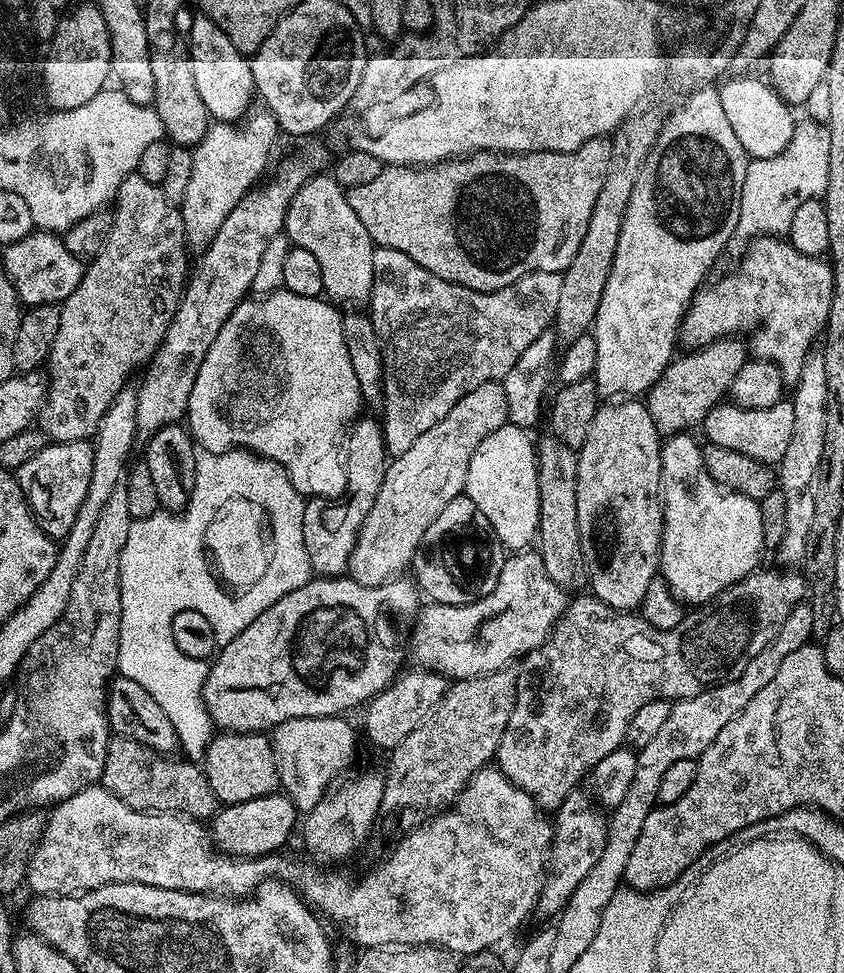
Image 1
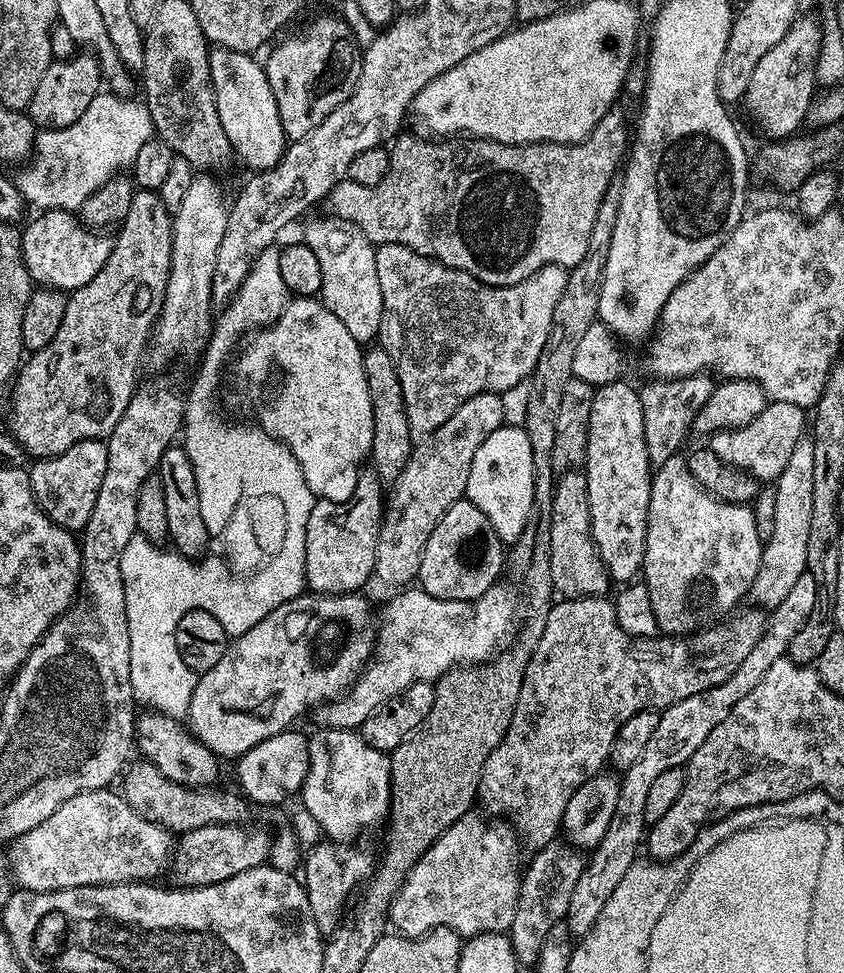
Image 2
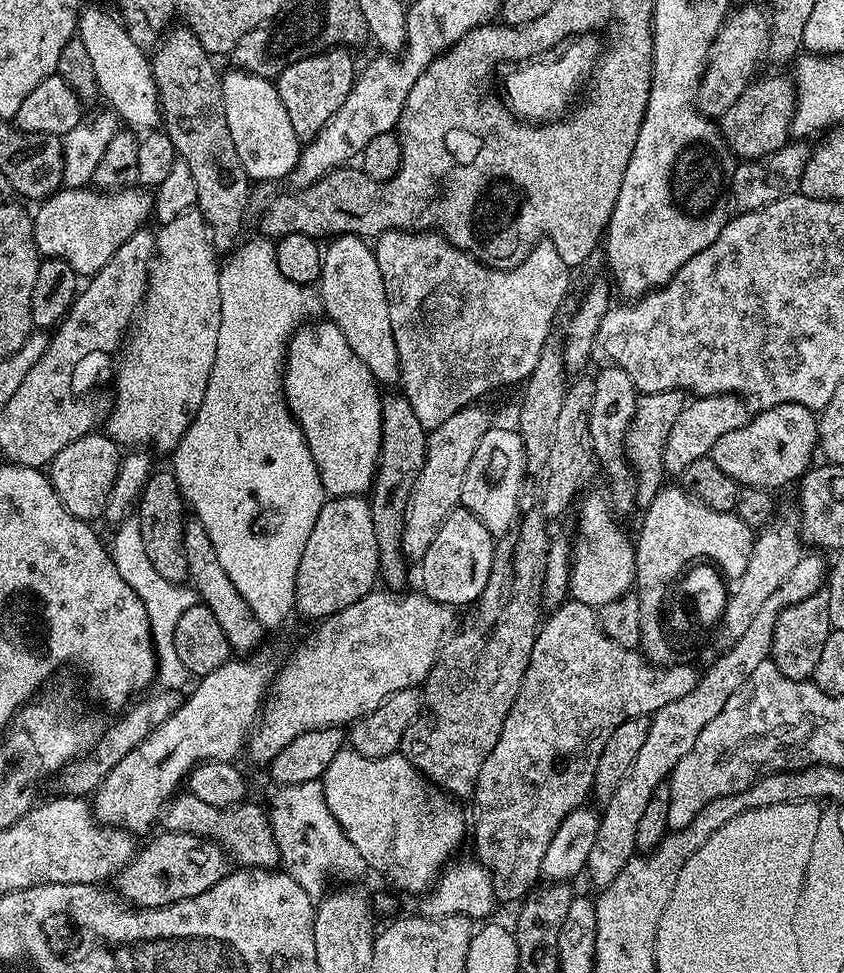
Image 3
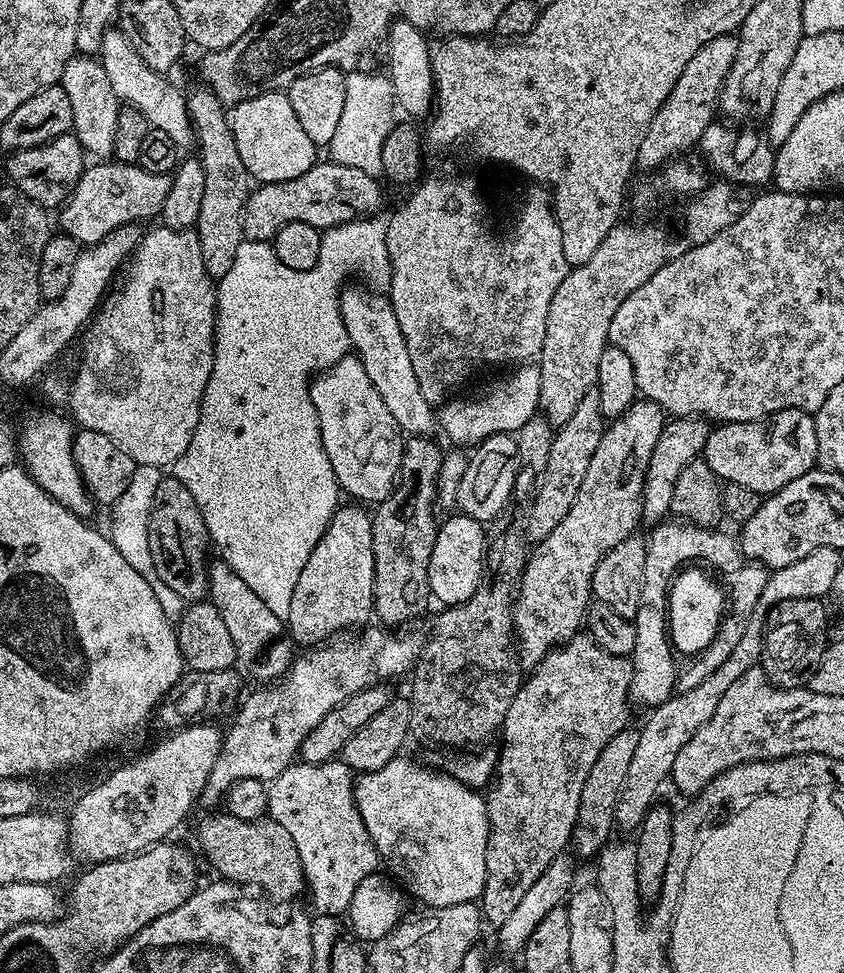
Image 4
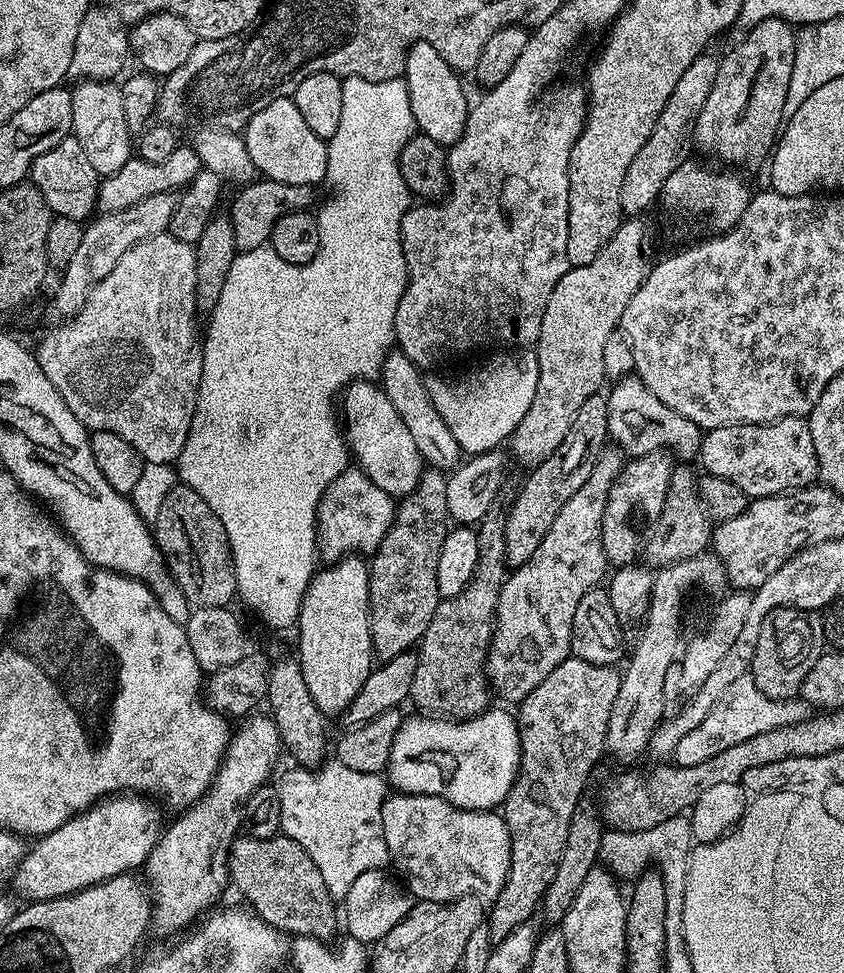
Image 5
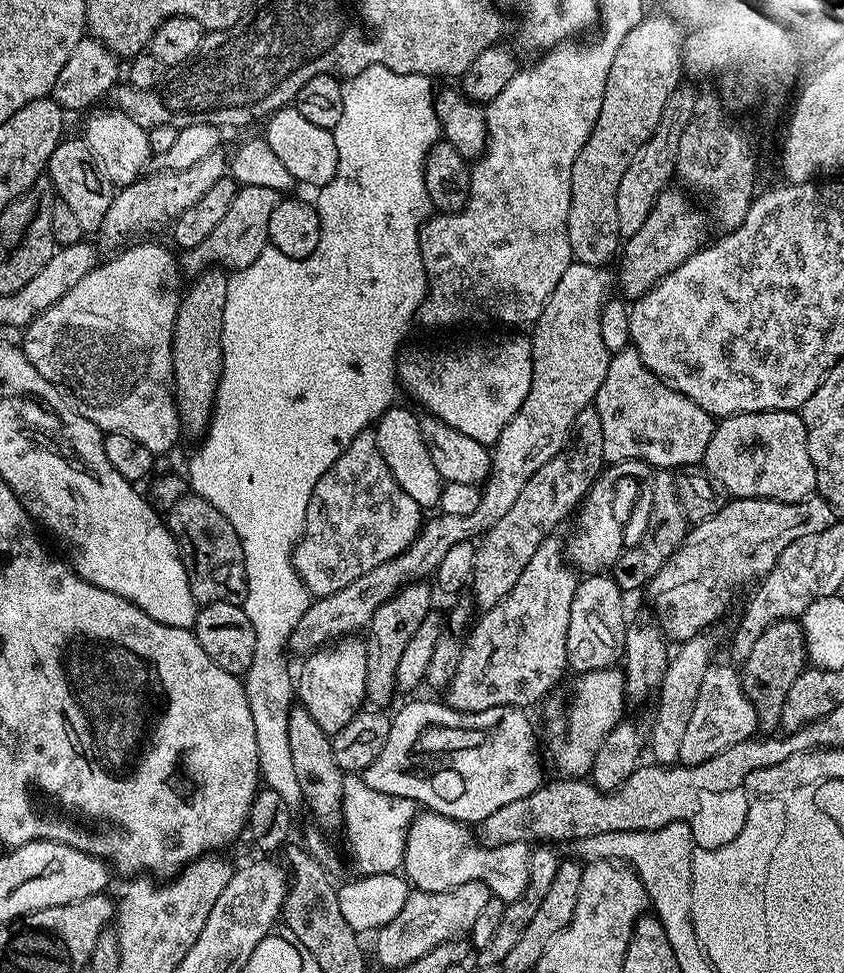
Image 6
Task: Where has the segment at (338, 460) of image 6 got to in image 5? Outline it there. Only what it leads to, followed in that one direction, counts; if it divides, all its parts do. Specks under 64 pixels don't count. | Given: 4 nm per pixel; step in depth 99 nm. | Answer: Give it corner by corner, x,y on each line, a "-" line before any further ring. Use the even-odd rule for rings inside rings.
349,466
322,494
316,511
316,550
325,565
335,564
344,556
371,554
386,538
396,517
397,501
382,486
374,486
363,468

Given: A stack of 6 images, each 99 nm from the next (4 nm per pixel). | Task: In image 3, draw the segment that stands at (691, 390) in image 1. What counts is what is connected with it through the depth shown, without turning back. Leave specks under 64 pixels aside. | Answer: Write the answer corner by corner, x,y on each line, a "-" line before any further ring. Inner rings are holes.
645,392
637,395
636,409
628,437
624,443
624,454
632,465
632,474
636,477
637,505
647,506
654,502
660,489
665,487
666,473
664,455
666,454
666,438
674,427
678,414
682,414
686,403
685,393
679,392

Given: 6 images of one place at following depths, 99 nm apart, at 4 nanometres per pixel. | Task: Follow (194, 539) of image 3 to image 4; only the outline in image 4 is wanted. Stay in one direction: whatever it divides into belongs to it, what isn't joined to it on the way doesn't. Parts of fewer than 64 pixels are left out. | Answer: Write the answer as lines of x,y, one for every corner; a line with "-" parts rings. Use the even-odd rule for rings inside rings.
216,558
208,565
208,595
207,599
222,614
222,622
230,638
234,642
234,654
239,671
245,677
253,676
267,686
279,681
288,672
294,659
294,641
288,634
285,621
272,613
270,606
234,574
234,570
225,560

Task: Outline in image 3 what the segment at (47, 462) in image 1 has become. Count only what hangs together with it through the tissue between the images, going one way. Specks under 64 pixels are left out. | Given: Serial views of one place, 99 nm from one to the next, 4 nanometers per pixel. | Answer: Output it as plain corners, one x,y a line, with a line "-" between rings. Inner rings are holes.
93,430
78,438
78,442
70,442
70,446
59,452
50,465
50,479
58,498
62,498
62,506
66,506
74,518
89,522
95,521
95,516
103,517
122,459
121,445
114,443
107,434
100,433
99,436
98,433
99,431

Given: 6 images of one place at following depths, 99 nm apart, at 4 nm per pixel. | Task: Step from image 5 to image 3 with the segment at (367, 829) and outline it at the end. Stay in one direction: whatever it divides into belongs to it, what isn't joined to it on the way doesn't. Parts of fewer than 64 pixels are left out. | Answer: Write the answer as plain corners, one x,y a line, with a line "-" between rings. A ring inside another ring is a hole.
320,780
283,785
276,791
268,813
279,846
280,864
309,897
316,900
327,891
325,882
331,874
338,878
358,878
367,873
365,859
346,838
341,824
325,805
324,786

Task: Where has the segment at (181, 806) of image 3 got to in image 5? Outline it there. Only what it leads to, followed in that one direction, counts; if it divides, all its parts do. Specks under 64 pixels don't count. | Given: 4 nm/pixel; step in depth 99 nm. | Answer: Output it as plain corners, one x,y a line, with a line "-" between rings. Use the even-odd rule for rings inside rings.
247,834
237,835
228,853
228,878
231,887
236,887
249,900
251,911
273,928
293,937
332,940
331,936
336,932
337,901
310,855
288,836
277,834
270,838
253,838

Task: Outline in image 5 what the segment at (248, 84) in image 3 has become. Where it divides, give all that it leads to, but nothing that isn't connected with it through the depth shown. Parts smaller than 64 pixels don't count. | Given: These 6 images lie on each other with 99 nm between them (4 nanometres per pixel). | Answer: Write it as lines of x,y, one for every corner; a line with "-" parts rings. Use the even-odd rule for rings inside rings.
283,96
270,102
270,106
262,106
258,114
248,119
242,135
246,150
250,150
250,158
263,179
294,186
325,183
328,175
328,145
318,138
318,134
314,134
314,130
310,130
310,126
306,126
298,106
289,97

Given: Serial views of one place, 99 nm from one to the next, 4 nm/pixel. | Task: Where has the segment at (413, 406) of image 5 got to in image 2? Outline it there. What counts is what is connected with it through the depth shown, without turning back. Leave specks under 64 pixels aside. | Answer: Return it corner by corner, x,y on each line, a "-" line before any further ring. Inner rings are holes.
323,214
317,220
312,220
304,228
303,243
310,246
310,250
314,250
314,255
318,257
318,266
322,266
322,286
320,287
319,299
330,310
330,314
334,314
334,318
338,318
338,322
342,322
342,326
346,326
346,330
352,335
361,346
368,346
379,337
380,323
382,322
382,289
378,287
378,266
376,265
376,249
377,245
370,242
370,238
366,238
366,234
362,234
362,230
358,230
358,226
354,226
350,222
346,222
342,218
331,214

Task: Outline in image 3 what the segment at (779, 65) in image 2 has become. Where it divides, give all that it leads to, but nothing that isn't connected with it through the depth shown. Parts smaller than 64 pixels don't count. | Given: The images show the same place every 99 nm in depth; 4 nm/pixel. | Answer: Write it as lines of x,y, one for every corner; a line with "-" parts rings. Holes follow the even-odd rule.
788,74
762,76
753,79
742,98
738,98
738,102
734,102
726,114
718,117
720,132
728,143
728,149
741,161
762,158
790,140
791,122
796,115
796,85
793,77

